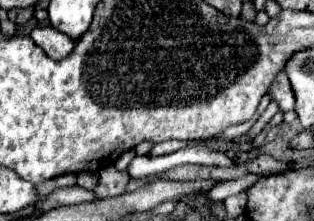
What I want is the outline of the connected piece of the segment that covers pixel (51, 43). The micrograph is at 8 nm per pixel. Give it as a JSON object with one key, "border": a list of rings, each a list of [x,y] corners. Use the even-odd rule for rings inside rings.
{"border":[[[44,26],[44,28],[34,28],[32,30],[32,40],[52,58],[52,60],[62,60],[66,58],[72,48],[74,48],[74,40],[66,34],[62,34],[60,30],[52,28],[52,26]]]}

